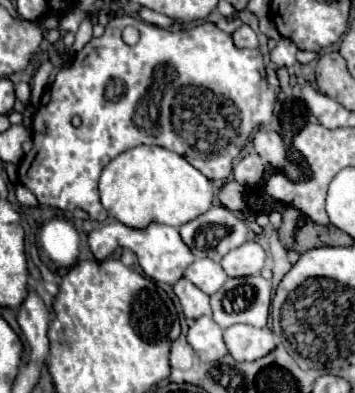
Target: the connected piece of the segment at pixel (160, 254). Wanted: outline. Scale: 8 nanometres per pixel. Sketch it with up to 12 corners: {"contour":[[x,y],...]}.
{"contour":[[108,220],[88,234],[96,260],[118,246],[146,276],[176,284],[194,254],[178,228]]}

